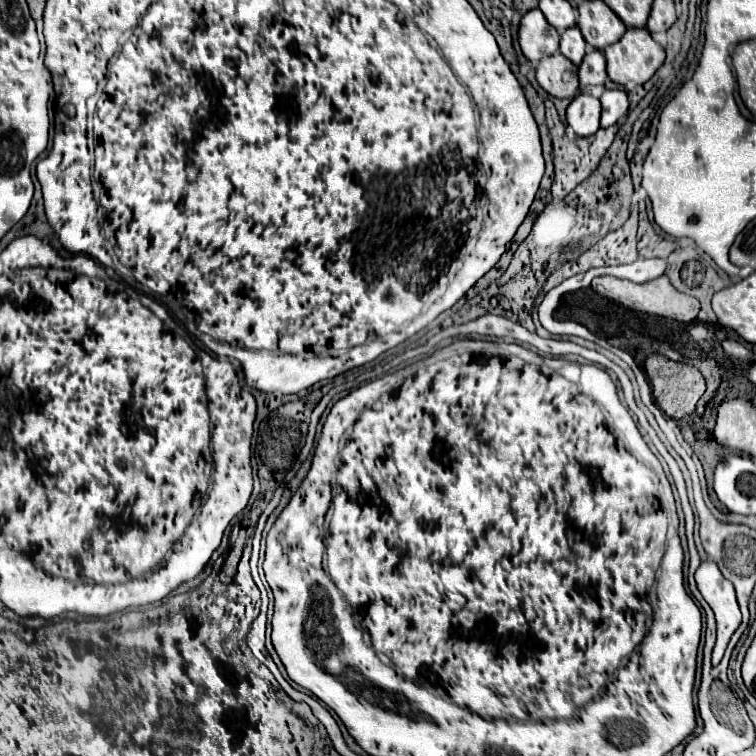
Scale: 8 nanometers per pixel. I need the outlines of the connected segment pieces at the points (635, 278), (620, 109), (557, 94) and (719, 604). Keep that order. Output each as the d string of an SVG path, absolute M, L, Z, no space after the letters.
M637 258L631 264L623 266L603 266L603 268L593 268L589 272L583 272L575 276L575 286L589 286L593 278L597 276L615 276L615 278L625 278L631 282L649 282L659 278L665 272L665 262L659 258Z
M605 90L601 94L601 128L617 124L621 116L629 110L629 96L623 90Z
M559 52L537 64L535 78L553 98L573 98L577 94L577 66L569 64Z
M713 560L701 562L695 572L695 580L701 596L707 600L717 620L717 642L711 654L711 662L713 666L717 666L723 658L731 634L741 624L741 612L737 606L733 584L725 576L721 576L721 570L717 568L717 564L713 564Z

